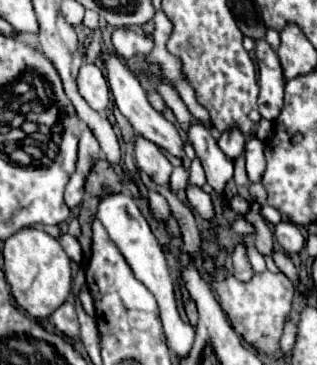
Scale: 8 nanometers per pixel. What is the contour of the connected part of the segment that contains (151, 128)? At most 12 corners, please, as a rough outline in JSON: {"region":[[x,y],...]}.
{"region":[[106,56],[118,110],[190,168],[178,126],[154,110],[118,56]]}

